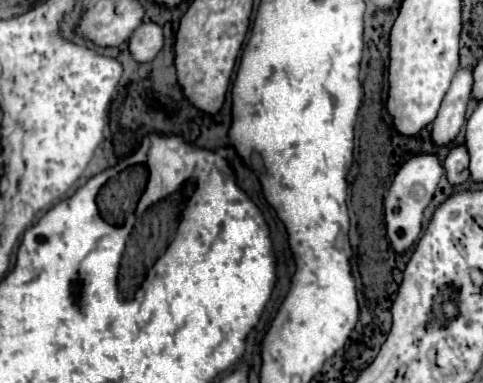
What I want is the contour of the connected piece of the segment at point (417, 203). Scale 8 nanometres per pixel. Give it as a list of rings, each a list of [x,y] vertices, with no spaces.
[[[412,156],[404,162],[396,173],[391,187],[384,198],[385,222],[387,236],[392,241],[391,247],[396,254],[406,254],[408,248],[414,246],[422,232],[422,218],[426,206],[432,202],[436,192],[436,184],[444,174],[442,164],[436,156]]]

